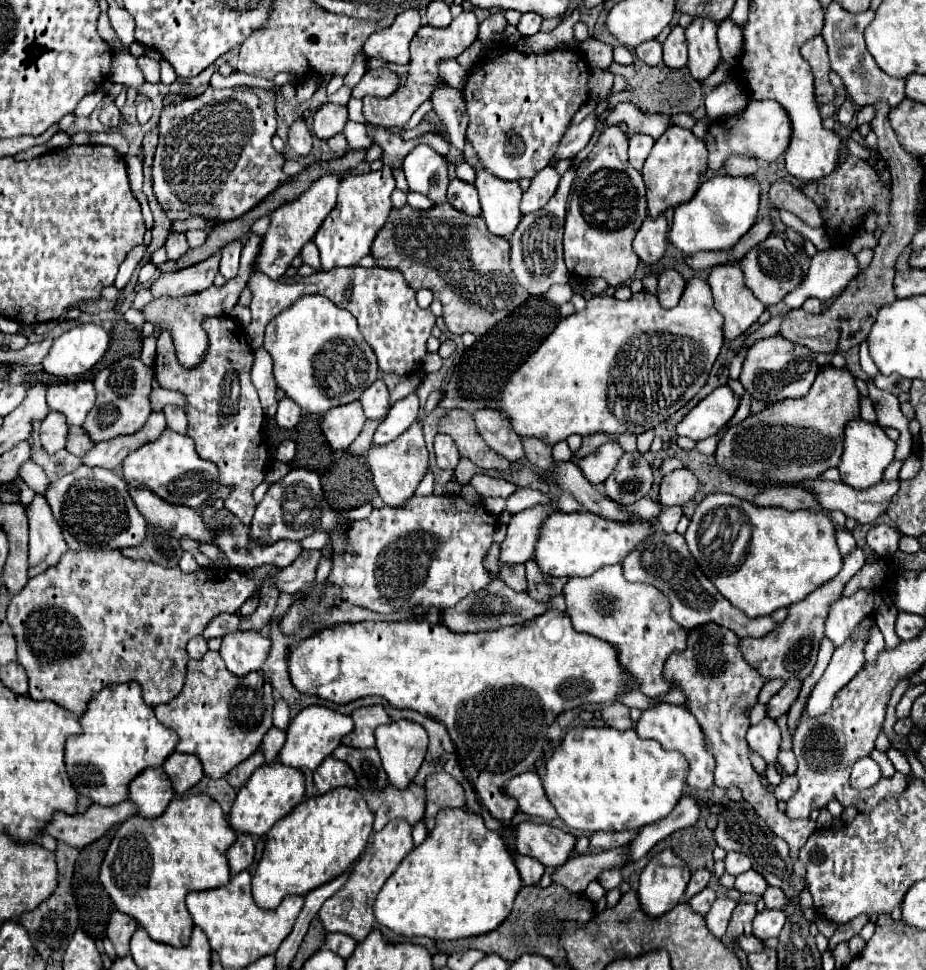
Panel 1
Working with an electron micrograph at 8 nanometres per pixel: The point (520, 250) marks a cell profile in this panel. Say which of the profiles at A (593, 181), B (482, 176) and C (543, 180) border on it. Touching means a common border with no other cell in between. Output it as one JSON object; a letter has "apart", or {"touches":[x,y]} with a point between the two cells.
{"A":{"touches":[564,223]},"B":{"touches":[516,227]},"C":{"touches":[548,201]}}

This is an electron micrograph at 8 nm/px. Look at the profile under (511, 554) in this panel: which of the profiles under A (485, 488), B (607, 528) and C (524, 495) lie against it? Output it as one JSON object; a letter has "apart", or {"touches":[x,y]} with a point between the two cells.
{"A":"apart","B":{"touches":[538,531]},"C":{"touches":[531,507]}}

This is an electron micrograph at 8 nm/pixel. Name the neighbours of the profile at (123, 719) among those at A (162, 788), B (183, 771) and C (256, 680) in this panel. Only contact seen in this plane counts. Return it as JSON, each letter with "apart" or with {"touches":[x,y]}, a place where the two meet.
{"A":{"touches":[138,775]},"B":{"touches":[167,757]},"C":{"touches":[167,727]}}

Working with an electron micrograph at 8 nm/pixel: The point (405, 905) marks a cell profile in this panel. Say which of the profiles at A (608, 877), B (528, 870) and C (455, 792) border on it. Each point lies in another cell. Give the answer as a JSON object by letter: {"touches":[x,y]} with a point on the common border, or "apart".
{"A":"apart","B":{"touches":[517,869]},"C":{"touches":[445,810]}}

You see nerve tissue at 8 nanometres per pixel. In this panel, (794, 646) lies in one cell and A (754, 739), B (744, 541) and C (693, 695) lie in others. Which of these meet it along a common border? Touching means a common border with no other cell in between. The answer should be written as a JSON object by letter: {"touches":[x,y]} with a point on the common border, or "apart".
{"A":"apart","B":{"touches":[819,587]},"C":{"touches":[748,663]}}

